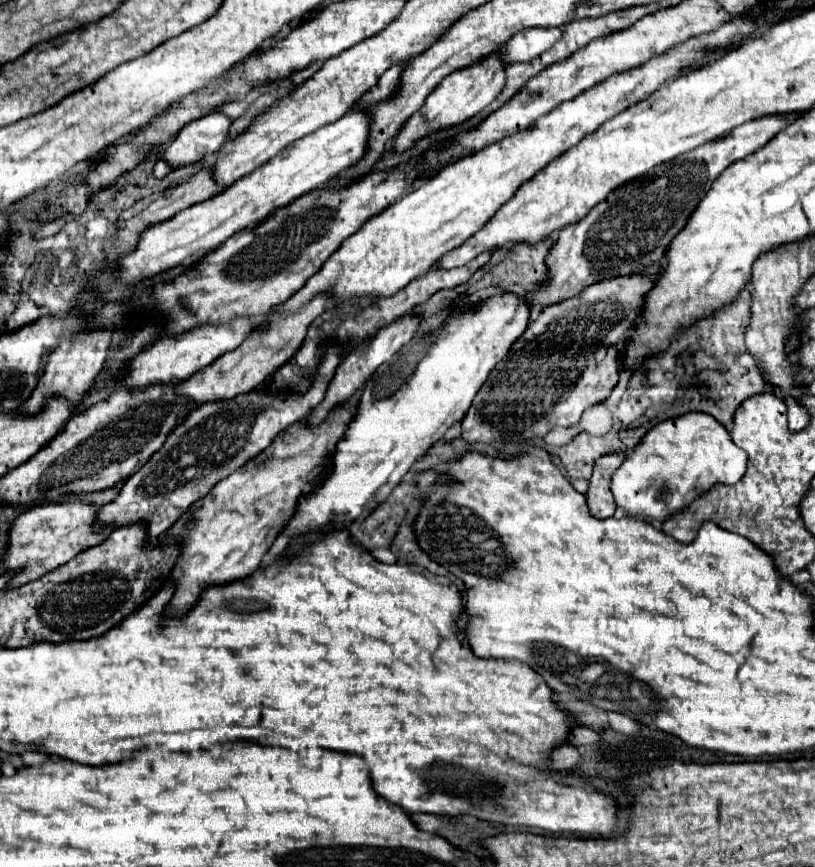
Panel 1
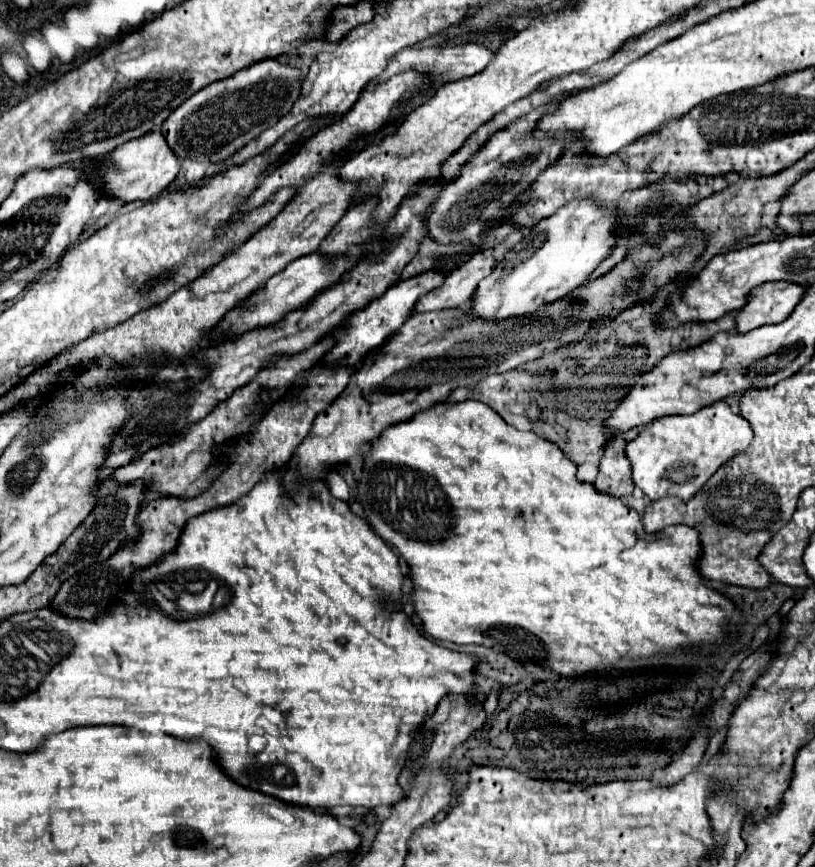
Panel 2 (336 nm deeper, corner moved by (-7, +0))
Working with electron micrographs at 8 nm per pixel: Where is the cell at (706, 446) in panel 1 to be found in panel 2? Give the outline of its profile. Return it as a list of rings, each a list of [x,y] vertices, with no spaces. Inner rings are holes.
[[[719,400],[703,406],[695,414],[673,414],[647,424],[633,438],[625,452],[633,466],[633,482],[651,500],[677,496],[689,500],[709,480],[719,466],[743,452],[753,440],[753,430],[739,414],[733,414],[727,402]]]

